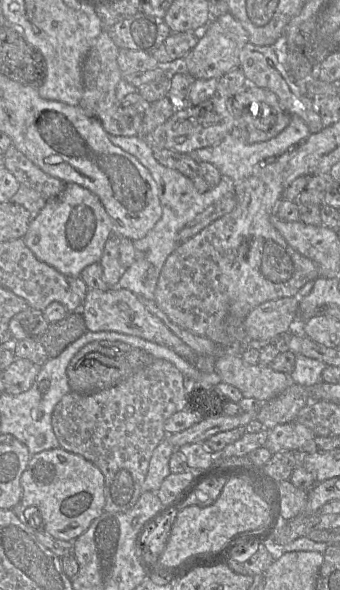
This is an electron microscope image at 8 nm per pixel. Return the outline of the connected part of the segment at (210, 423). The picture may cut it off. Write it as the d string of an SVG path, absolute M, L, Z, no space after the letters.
M251 410L236 416L204 417L200 422L186 430L172 434L166 433L164 439L167 439L175 448L190 443L203 443L217 433L229 431L240 426L246 427L249 422L257 419L257 414L257 410Z

